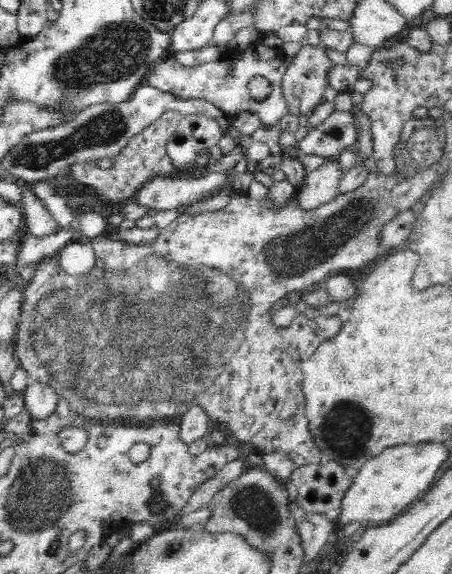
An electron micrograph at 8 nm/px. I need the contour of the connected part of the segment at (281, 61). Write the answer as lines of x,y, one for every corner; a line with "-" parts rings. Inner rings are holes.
258,39
244,49
225,53
217,62
202,63
196,67
183,66
176,57
170,54
164,57
164,61
160,61
152,67
146,81
148,85
180,98
206,99
232,117
242,113
242,111
254,113
260,117
263,126
274,127
283,115
288,114
281,88
281,79
287,64
288,62
280,49
270,47
270,45
263,43
262,39
-
228,63
231,63
231,68
228,67
-
254,77
264,77
272,87
272,91
261,100
254,99
250,89
248,89
248,83

